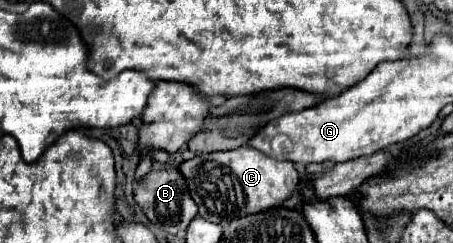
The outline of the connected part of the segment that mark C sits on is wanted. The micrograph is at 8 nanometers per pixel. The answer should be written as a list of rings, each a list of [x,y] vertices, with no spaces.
[[[253,146],[197,154],[193,160],[181,162],[179,168],[187,180],[187,188],[195,204],[199,206],[199,216],[215,224],[281,206],[283,200],[287,200],[299,188],[299,172],[293,162],[269,158]]]

